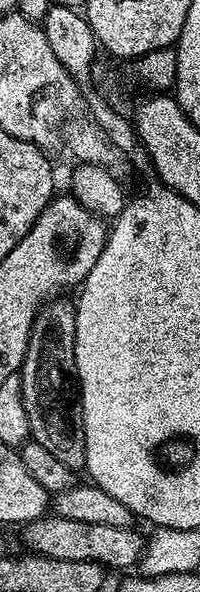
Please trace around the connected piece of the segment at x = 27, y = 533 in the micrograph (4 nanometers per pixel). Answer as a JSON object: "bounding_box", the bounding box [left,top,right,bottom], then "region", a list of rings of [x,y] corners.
{"bounding_box":[20,515,146,569],"region":[[[46,515],[28,522],[20,530],[21,537],[29,544],[32,552],[51,559],[75,559],[76,561],[97,561],[113,569],[129,569],[141,560],[146,547],[146,538],[136,533],[136,528],[107,527],[100,523],[79,523],[76,519],[63,519]]]}

